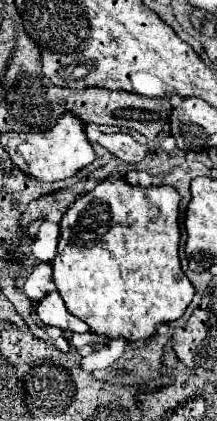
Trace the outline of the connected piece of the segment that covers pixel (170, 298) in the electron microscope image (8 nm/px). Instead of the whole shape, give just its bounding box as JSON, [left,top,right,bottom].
[53,177,195,341]

